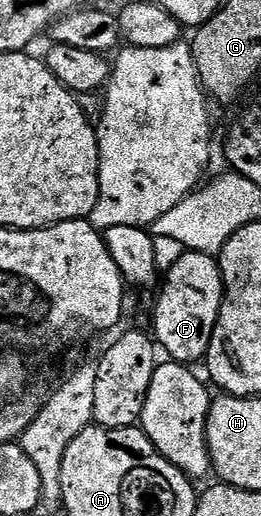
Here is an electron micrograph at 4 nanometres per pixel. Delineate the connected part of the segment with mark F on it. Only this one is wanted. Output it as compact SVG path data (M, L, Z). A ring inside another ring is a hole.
M186 250L180 254L165 275L157 308L153 311L152 334L160 350L164 354L166 351L172 362L197 365L193 363L200 359L202 362L209 354L211 337L221 312L221 298L225 295L225 282L221 280L221 264L214 256Z

